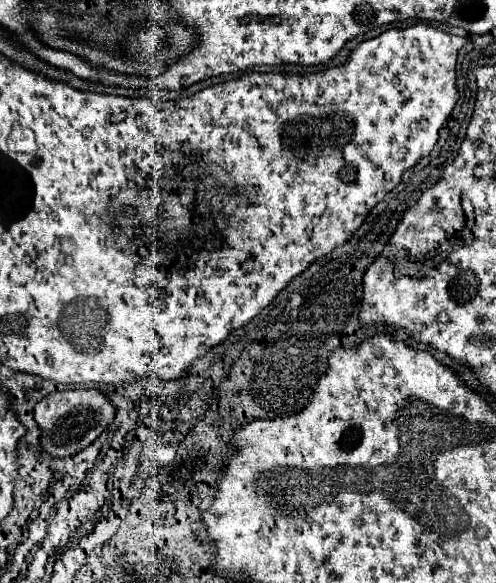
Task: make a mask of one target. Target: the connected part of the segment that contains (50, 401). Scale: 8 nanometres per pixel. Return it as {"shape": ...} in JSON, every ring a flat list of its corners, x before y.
{"shape":[[70,389,56,391,44,397,34,407,34,419,40,427,40,447,52,459,72,457,88,447,114,419,112,403,96,389]]}

